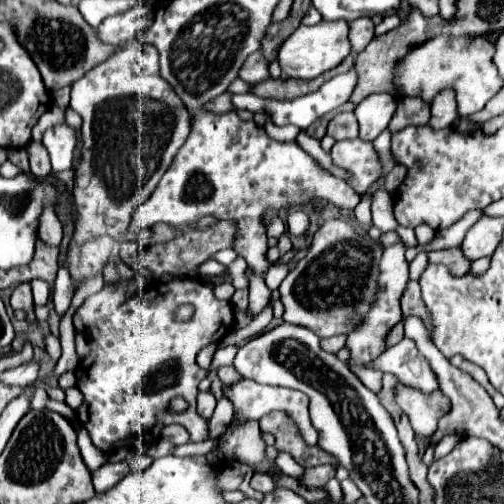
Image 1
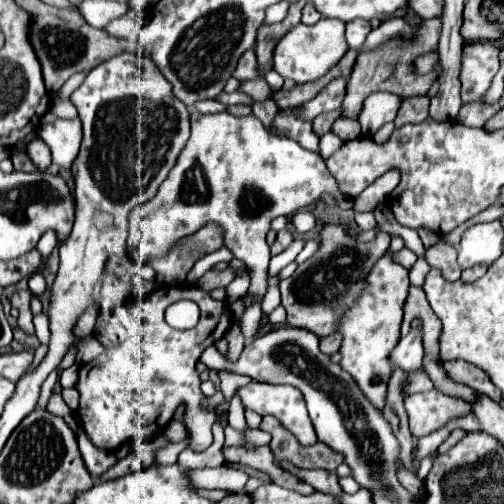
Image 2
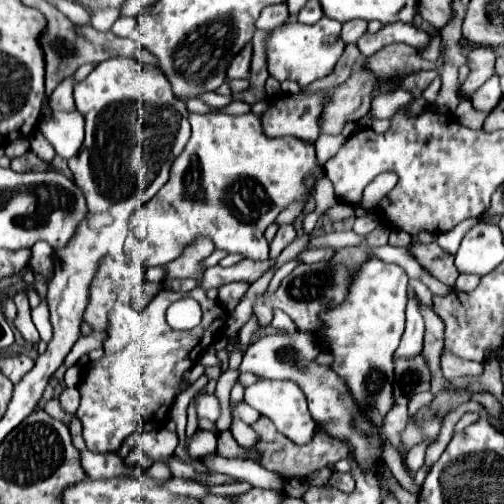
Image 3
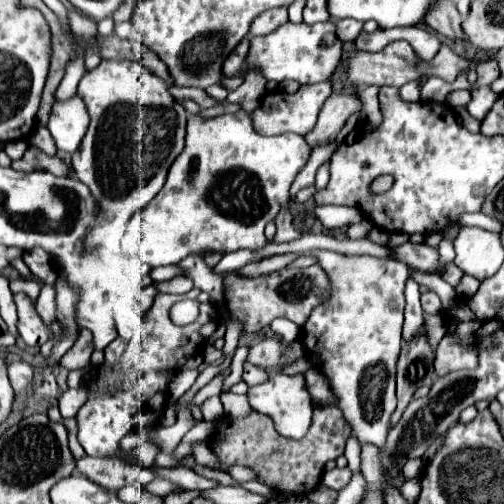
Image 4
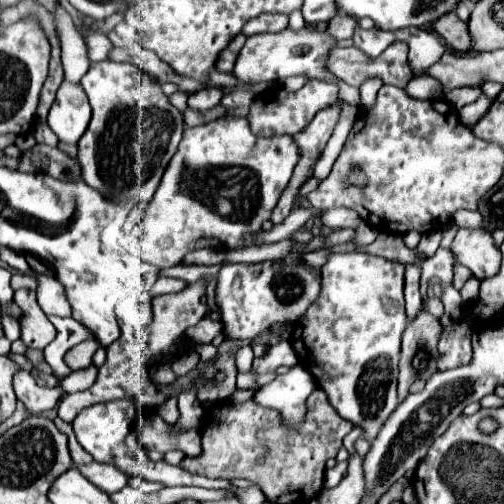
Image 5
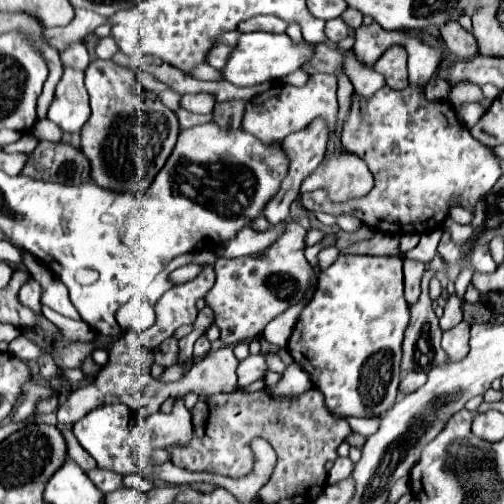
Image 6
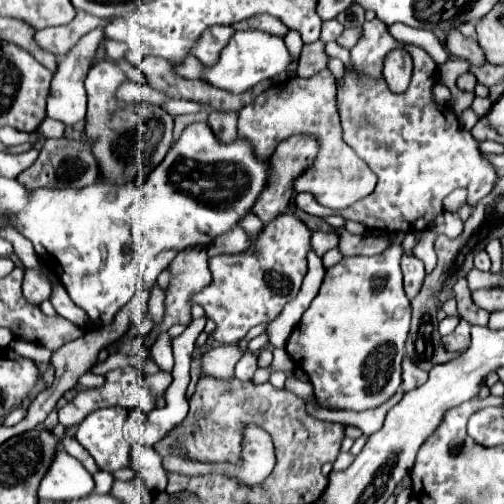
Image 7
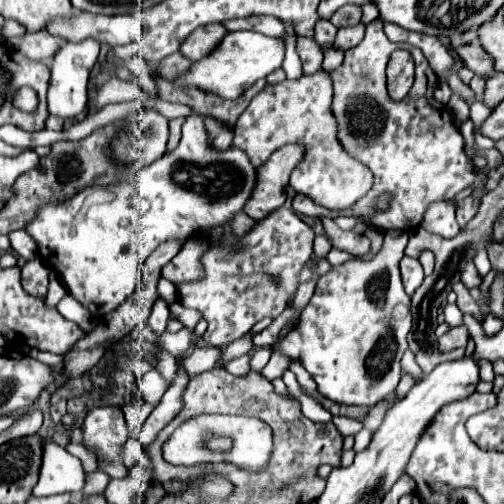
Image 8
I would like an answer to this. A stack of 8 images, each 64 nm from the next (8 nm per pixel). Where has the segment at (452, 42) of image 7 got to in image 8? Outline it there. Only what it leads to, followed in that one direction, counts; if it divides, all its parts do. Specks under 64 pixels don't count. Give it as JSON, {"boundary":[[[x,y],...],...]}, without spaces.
{"boundary":[[[480,44],[460,46],[456,48],[456,54],[476,76],[490,76],[494,72],[494,60]]]}

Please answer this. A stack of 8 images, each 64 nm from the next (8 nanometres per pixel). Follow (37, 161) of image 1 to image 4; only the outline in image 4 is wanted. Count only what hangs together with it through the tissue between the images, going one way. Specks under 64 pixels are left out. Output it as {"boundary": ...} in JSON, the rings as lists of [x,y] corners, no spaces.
{"boundary":[[[38,126],[38,128],[34,130],[34,134],[30,136],[30,144],[34,144],[36,148],[40,148],[40,150],[48,152],[50,156],[52,156],[52,154],[56,154],[54,138],[52,138],[52,134],[48,132],[48,128],[46,128],[46,126]]]}

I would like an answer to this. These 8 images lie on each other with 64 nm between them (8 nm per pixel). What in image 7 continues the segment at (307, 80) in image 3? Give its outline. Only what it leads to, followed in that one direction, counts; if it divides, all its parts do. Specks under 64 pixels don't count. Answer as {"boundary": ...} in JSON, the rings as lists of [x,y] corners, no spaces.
{"boundary":[[[256,30],[236,32],[232,40],[224,46],[224,50],[220,52],[218,62],[214,66],[204,66],[200,80],[214,84],[214,86],[224,86],[226,92],[240,94],[252,88],[254,84],[258,84],[260,80],[274,78],[286,72],[290,60],[292,60],[290,52],[280,36],[268,36],[266,32],[256,32]]]}

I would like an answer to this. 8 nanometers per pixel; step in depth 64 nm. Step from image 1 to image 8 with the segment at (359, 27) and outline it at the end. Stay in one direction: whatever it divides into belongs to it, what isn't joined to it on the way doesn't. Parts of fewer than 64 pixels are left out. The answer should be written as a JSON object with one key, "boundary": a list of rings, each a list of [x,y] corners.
{"boundary":[[[318,20],[316,26],[314,26],[314,36],[312,36],[312,40],[314,40],[318,46],[332,44],[334,38],[336,38],[336,32],[338,32],[338,28],[336,28],[332,22],[328,22],[328,20]]]}

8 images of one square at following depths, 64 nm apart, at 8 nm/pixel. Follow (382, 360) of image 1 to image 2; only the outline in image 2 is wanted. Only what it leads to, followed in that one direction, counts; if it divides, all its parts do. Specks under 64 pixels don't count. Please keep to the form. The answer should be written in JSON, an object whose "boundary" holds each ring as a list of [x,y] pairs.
{"boundary":[[[412,328],[404,338],[400,338],[398,346],[392,350],[390,362],[398,368],[410,370],[422,366],[422,328]]]}

